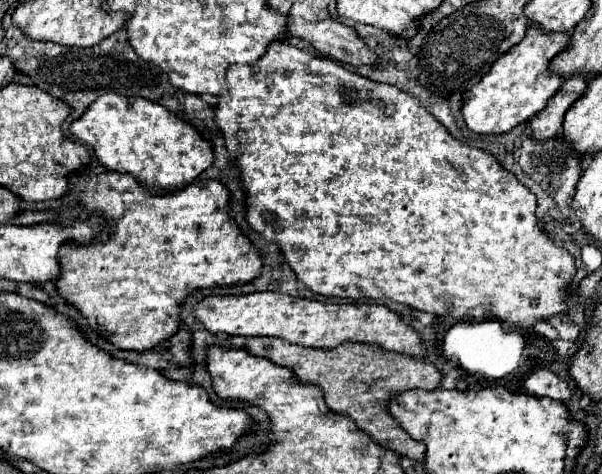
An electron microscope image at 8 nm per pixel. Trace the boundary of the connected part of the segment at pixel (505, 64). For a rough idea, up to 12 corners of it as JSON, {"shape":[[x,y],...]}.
{"shape":[[529,26],[463,102],[475,134],[537,116],[561,86],[569,34]]}

